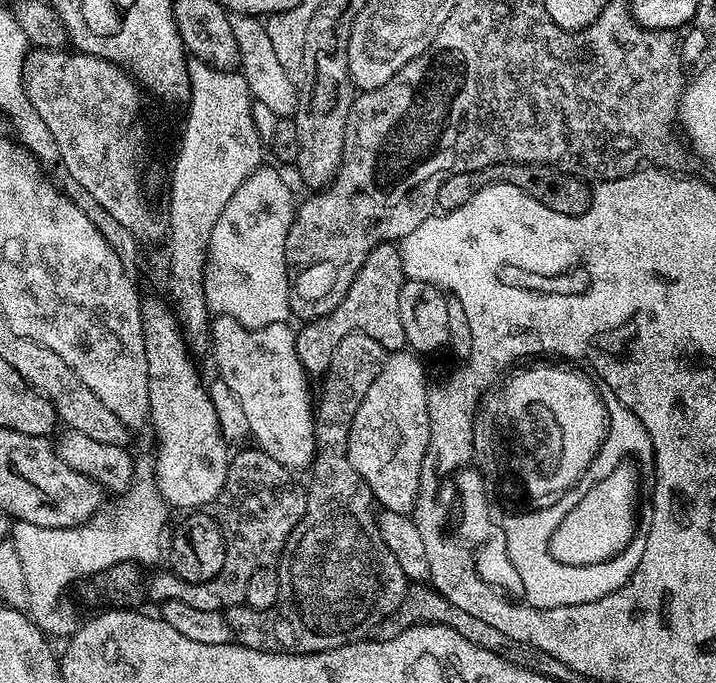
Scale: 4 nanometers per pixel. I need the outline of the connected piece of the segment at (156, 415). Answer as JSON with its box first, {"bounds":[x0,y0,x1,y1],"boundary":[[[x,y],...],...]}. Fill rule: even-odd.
{"bounds":[141,311,230,510],"boundary":[[[141,311],[144,323],[144,345],[146,346],[146,362],[148,363],[148,414],[150,428],[156,431],[156,450],[154,450],[156,480],[162,498],[169,509],[188,508],[184,510],[200,510],[217,499],[222,486],[228,477],[230,444],[224,439],[219,426],[218,414],[214,402],[206,387],[200,381],[200,372],[194,361],[188,357],[188,348],[184,345],[185,333],[181,321],[175,311],[148,312]]]}

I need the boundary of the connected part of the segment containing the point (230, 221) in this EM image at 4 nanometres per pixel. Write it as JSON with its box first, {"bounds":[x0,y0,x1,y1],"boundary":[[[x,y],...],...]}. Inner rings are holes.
{"bounds":[205,166,297,328],"boundary":[[[261,166],[235,190],[210,237],[205,264],[205,302],[213,313],[234,318],[243,328],[283,324],[292,316],[286,238],[297,201],[275,167]]]}

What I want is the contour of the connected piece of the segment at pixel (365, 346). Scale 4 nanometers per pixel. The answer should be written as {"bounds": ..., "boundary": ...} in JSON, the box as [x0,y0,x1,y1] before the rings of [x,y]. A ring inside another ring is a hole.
{"bounds":[314,334,385,426],"boundary":[[[346,334],[346,338],[342,338],[342,342],[338,342],[338,346],[332,351],[332,361],[322,377],[324,385],[314,404],[316,426],[352,426],[351,422],[346,422],[346,418],[354,418],[354,414],[358,414],[358,406],[362,406],[368,393],[366,386],[373,384],[374,374],[380,373],[378,362],[385,362],[385,359],[384,348],[374,342],[370,334]]]}

